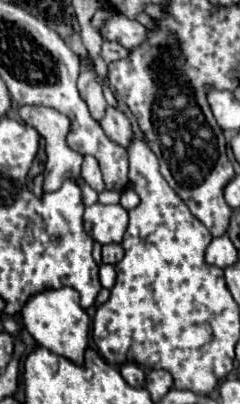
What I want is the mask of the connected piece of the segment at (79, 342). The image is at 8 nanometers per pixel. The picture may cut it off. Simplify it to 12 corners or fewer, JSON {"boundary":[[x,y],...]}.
{"boundary":[[47,288],[19,312],[53,354],[83,364],[89,316],[75,288]]}

